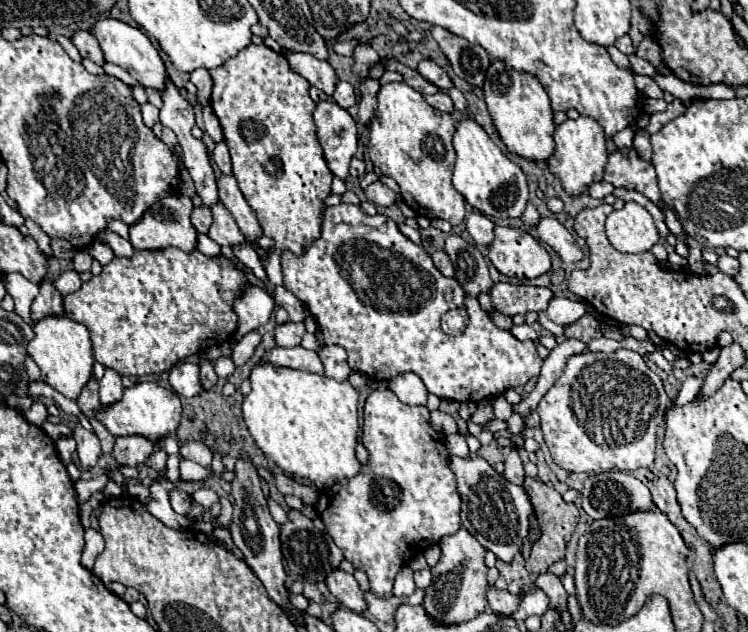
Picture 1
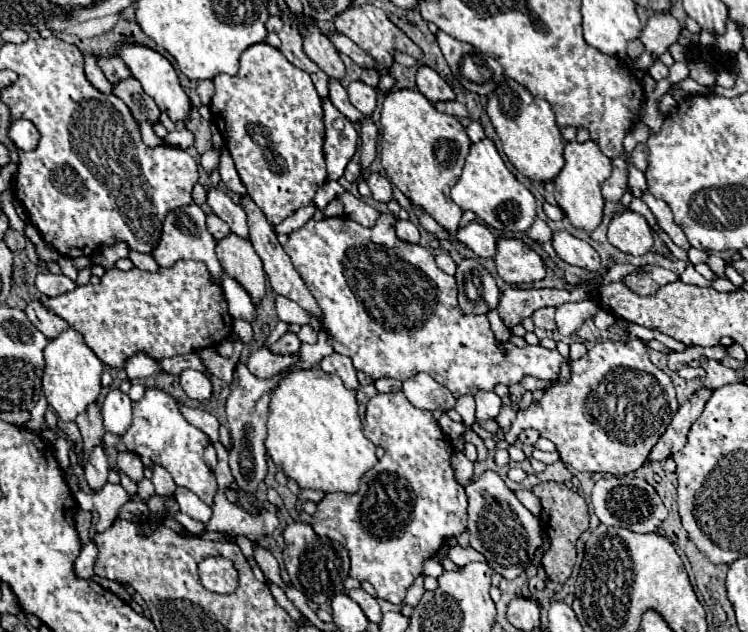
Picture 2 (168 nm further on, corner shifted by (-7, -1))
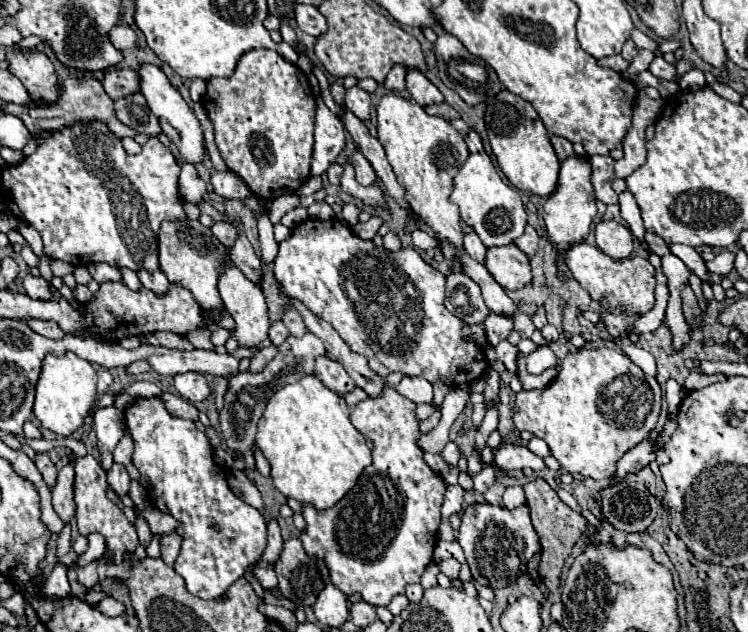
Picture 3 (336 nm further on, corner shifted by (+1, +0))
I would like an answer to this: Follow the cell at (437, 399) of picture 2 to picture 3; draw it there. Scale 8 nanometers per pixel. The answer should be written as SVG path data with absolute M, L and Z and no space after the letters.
M406 376L398 386L396 390L410 398L414 404L432 404L432 384L426 380L426 378L410 378Z

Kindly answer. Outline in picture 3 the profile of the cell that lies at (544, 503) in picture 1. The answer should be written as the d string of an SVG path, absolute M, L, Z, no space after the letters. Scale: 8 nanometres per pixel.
M536 478L528 484L524 484L524 494L526 494L526 506L530 508L530 518L532 518L532 526L540 538L540 546L542 546L542 554L540 554L540 566L538 566L538 574L542 578L542 582L546 584L546 588L550 592L558 590L560 584L560 574L564 568L564 560L570 556L574 544L580 540L580 536L588 530L586 520L570 510L556 494L554 488L548 486L546 480Z

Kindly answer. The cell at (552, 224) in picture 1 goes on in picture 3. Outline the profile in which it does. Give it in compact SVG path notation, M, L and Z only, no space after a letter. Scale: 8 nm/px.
M582 242L564 252L564 262L578 284L590 294L590 298L600 302L608 312L634 316L654 308L654 266L646 258L636 256L626 260L612 260L596 246Z

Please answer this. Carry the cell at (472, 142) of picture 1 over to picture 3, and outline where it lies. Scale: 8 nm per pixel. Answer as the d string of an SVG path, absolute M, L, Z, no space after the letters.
M486 152L468 156L466 164L454 178L454 190L450 194L450 202L460 208L462 222L466 222L480 236L486 248L512 244L516 238L524 234L526 208L520 200L520 194L500 178Z

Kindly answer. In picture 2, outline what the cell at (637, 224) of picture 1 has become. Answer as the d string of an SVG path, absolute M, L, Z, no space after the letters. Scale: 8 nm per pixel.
M624 211L612 219L608 241L624 253L644 255L654 247L654 231L640 213Z

